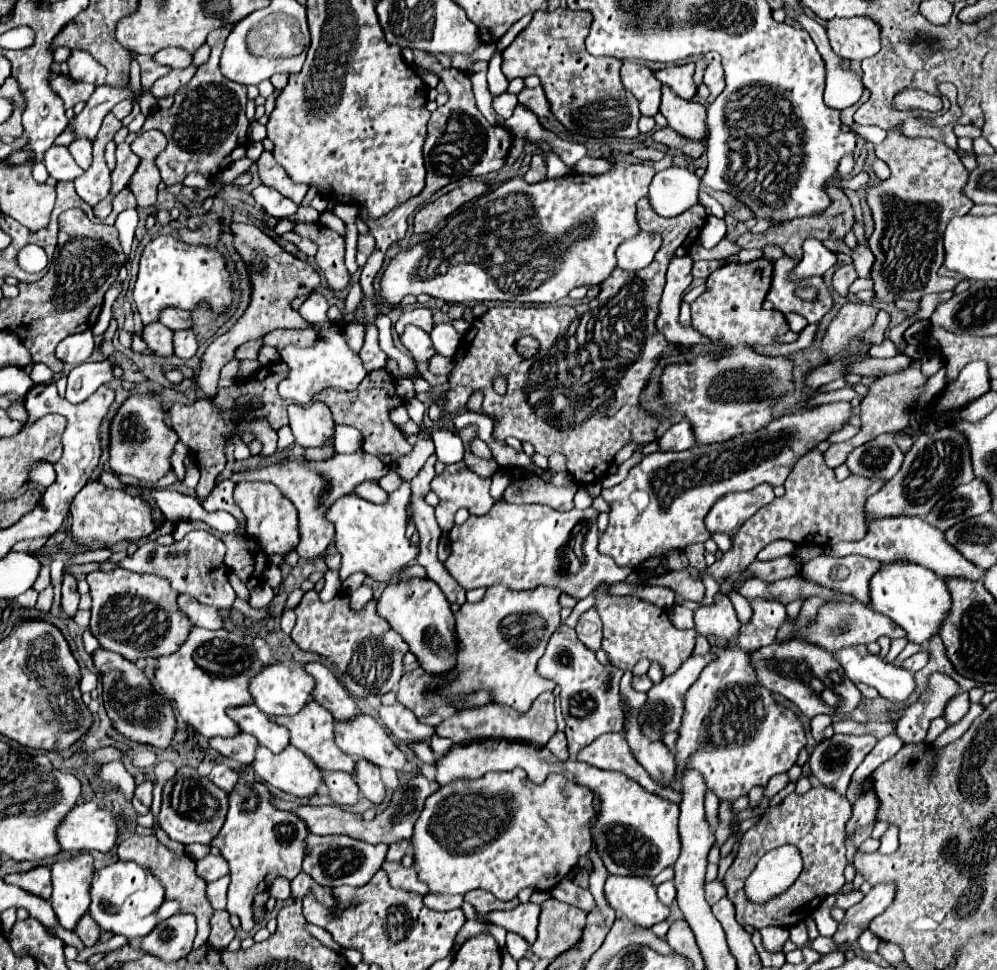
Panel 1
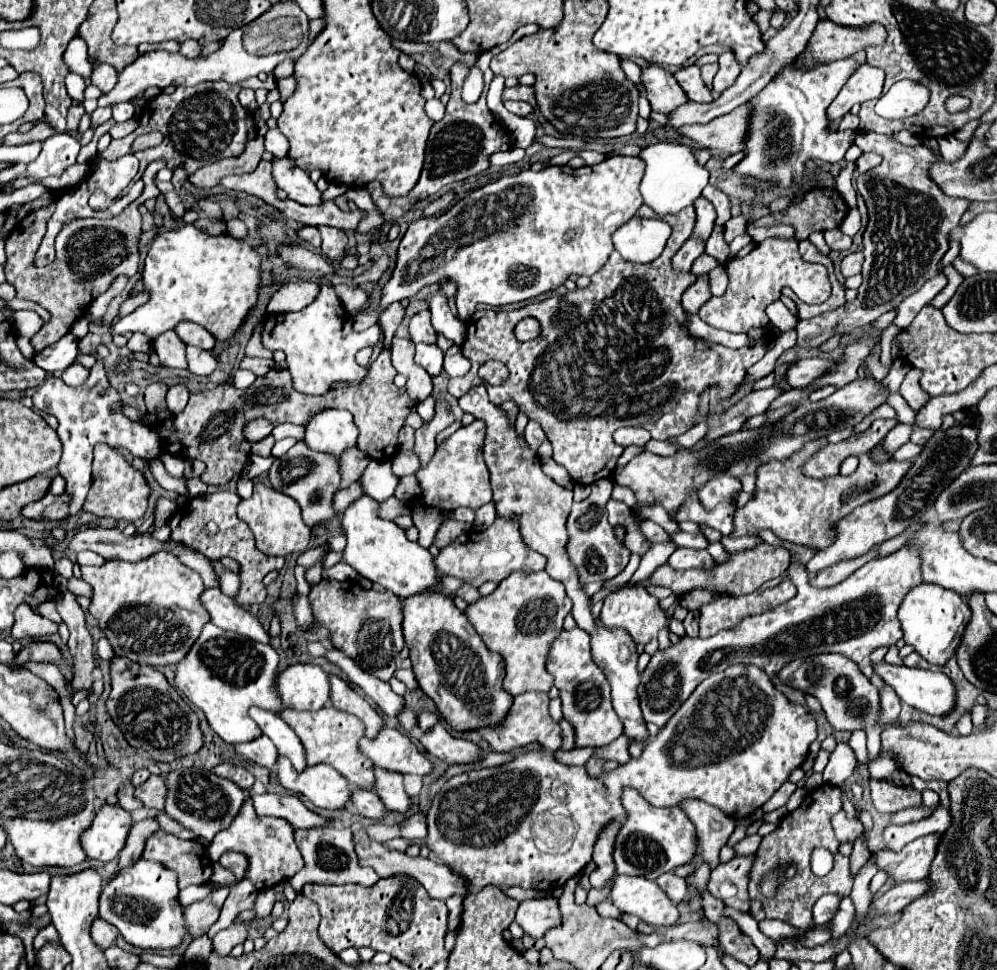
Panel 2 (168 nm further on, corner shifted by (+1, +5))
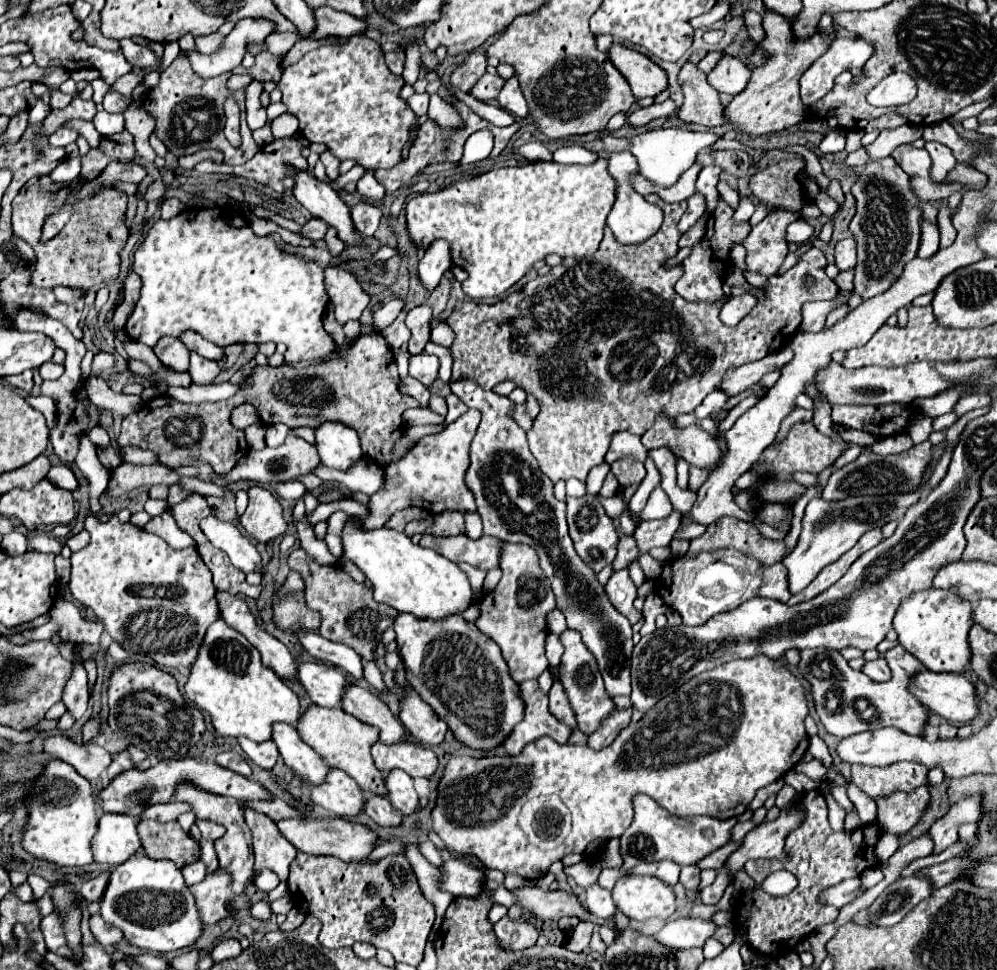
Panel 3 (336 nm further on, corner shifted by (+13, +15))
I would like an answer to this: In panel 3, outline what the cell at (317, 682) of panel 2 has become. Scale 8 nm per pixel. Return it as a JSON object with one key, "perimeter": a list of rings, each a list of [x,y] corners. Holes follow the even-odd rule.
{"perimeter":[[[301,662],[297,678],[307,696],[317,706],[341,706],[341,694],[351,678],[345,678],[341,670],[323,662]]]}

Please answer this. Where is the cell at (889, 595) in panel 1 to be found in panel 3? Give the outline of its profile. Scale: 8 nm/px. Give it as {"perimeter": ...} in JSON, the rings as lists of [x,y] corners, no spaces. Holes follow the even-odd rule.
{"perimeter":[[[927,588],[901,600],[893,618],[893,628],[899,634],[899,644],[919,658],[925,668],[933,672],[965,672],[971,656],[967,644],[967,632],[973,624],[971,612],[971,604],[953,596],[953,592]]]}

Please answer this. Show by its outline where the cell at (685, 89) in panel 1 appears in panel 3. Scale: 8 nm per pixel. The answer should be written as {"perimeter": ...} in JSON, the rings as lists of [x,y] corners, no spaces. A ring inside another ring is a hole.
{"perimeter":[[[683,64],[679,72],[679,86],[685,96],[685,102],[679,110],[681,120],[703,126],[723,124],[723,104],[719,102],[719,94],[707,84],[705,74],[699,72],[695,64]]]}

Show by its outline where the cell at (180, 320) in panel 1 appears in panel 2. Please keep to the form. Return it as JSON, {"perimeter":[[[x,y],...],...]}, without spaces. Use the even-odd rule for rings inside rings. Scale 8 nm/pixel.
{"perimeter":[[[181,322],[181,326],[177,326],[175,332],[185,344],[197,346],[207,352],[211,352],[215,348],[215,338],[203,326],[197,326],[193,322]]]}

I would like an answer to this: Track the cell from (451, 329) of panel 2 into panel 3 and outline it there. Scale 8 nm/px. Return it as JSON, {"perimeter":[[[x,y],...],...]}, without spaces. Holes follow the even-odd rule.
{"perimeter":[[[435,240],[419,260],[419,280],[427,292],[433,292],[443,276],[443,272],[451,268],[449,246],[443,240]]]}

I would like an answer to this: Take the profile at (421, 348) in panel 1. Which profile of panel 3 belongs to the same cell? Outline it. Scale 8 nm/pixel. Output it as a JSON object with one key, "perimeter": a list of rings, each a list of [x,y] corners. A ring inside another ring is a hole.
{"perimeter":[[[421,352],[421,356],[411,356],[409,358],[409,374],[429,386],[439,372],[439,360],[433,354]]]}

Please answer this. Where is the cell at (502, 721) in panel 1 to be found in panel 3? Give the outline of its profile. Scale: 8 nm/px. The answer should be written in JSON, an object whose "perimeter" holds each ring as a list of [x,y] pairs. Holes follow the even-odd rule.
{"perimeter":[[[537,680],[521,682],[519,694],[525,702],[525,716],[503,742],[507,754],[519,754],[525,744],[541,736],[549,736],[559,744],[565,744],[571,734],[571,728],[561,724],[555,716],[551,716],[551,712],[547,710],[547,694],[539,690]]]}

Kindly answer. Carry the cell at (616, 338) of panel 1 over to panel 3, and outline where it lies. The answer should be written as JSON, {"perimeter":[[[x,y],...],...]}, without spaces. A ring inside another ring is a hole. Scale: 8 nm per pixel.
{"perimeter":[[[655,196],[655,204],[665,212],[665,220],[659,228],[659,232],[649,238],[647,242],[643,242],[641,246],[623,246],[619,242],[613,240],[613,233],[605,224],[604,236],[601,241],[601,246],[597,248],[597,252],[589,258],[565,258],[563,264],[555,266],[551,270],[551,274],[547,276],[539,276],[539,282],[537,282],[537,288],[533,290],[521,290],[519,294],[513,294],[497,304],[477,304],[477,302],[471,302],[471,300],[459,300],[453,314],[447,318],[449,326],[453,328],[455,332],[455,340],[451,344],[451,352],[453,352],[453,376],[449,380],[449,384],[457,382],[457,380],[465,380],[465,378],[471,378],[475,380],[481,388],[485,390],[493,390],[495,384],[503,382],[503,380],[511,380],[515,382],[519,388],[523,388],[527,394],[533,394],[541,406],[539,410],[539,416],[535,418],[535,428],[527,432],[527,440],[529,440],[529,450],[531,454],[537,458],[541,470],[553,480],[567,480],[567,478],[579,478],[579,480],[585,480],[587,478],[587,472],[597,466],[597,464],[603,464],[605,462],[605,454],[609,450],[609,440],[611,440],[611,434],[617,432],[617,430],[629,430],[633,434],[643,434],[645,430],[649,430],[655,422],[657,422],[657,416],[669,416],[669,418],[675,418],[679,414],[687,414],[687,412],[693,412],[695,406],[701,404],[701,400],[713,392],[717,388],[717,384],[721,384],[721,376],[725,376],[725,372],[729,368],[737,368],[741,364],[747,364],[747,362],[753,362],[753,360],[761,360],[763,356],[767,356],[769,352],[773,352],[773,344],[775,344],[775,350],[785,346],[789,336],[781,334],[781,330],[785,328],[787,322],[797,322],[797,328],[801,324],[801,306],[803,302],[809,302],[809,300],[831,300],[837,296],[839,288],[837,284],[825,274],[825,256],[819,248],[811,248],[803,254],[803,258],[799,260],[797,266],[793,266],[791,270],[787,270],[785,274],[771,276],[767,280],[767,298],[765,300],[759,300],[757,306],[737,324],[737,326],[725,326],[723,322],[719,322],[719,310],[721,310],[721,304],[723,302],[717,302],[717,304],[705,304],[705,302],[687,302],[683,300],[681,296],[677,296],[677,292],[673,290],[675,282],[679,280],[679,274],[683,272],[683,266],[681,264],[675,264],[675,266],[667,266],[667,262],[677,256],[677,240],[679,240],[679,232],[677,232],[677,222],[679,218],[685,214],[687,210],[687,202],[677,202],[677,204],[669,204],[665,200],[661,200],[659,196]],[[809,274],[815,284],[811,288],[803,288],[803,276]],[[545,324],[551,324],[551,330],[545,328]]]}

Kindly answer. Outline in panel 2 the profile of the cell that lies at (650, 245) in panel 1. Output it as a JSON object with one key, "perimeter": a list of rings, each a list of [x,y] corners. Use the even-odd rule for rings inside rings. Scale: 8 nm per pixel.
{"perimeter":[[[633,216],[615,234],[613,244],[629,262],[653,262],[665,248],[671,236],[671,226],[661,218]]]}

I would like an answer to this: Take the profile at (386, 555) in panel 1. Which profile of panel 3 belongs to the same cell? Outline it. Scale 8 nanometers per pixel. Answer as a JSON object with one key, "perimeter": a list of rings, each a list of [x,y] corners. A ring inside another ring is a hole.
{"perimeter":[[[357,518],[347,520],[343,534],[343,558],[351,560],[373,584],[373,598],[389,604],[399,612],[409,612],[417,618],[445,618],[461,612],[471,602],[471,586],[467,576],[455,562],[443,558],[435,550],[415,546],[405,532],[391,528],[367,530]]]}

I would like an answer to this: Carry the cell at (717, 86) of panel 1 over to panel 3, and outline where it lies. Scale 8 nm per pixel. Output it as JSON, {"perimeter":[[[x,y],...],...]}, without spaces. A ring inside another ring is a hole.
{"perimeter":[[[723,54],[719,58],[719,62],[715,64],[715,68],[707,74],[707,80],[709,80],[709,84],[713,84],[713,88],[717,92],[735,96],[747,86],[749,76],[751,76],[751,70],[745,66],[745,62],[741,58]]]}

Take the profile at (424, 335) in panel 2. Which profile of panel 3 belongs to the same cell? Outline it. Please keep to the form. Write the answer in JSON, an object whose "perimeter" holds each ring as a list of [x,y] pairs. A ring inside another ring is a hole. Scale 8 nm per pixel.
{"perimeter":[[[425,304],[407,312],[405,324],[411,330],[411,340],[409,340],[409,352],[411,354],[419,354],[425,348],[425,344],[429,342],[429,336],[431,336],[431,330],[429,330],[431,316],[433,316],[431,308],[425,306]]]}

